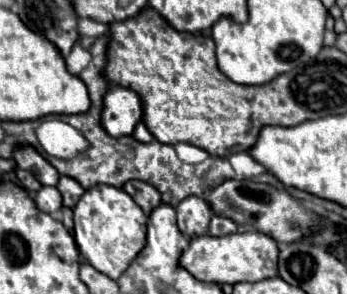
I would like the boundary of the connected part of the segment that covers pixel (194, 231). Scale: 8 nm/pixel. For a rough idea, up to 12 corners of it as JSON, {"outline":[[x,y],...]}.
{"outline":[[201,197],[177,205],[185,237],[207,233],[213,211]]}

